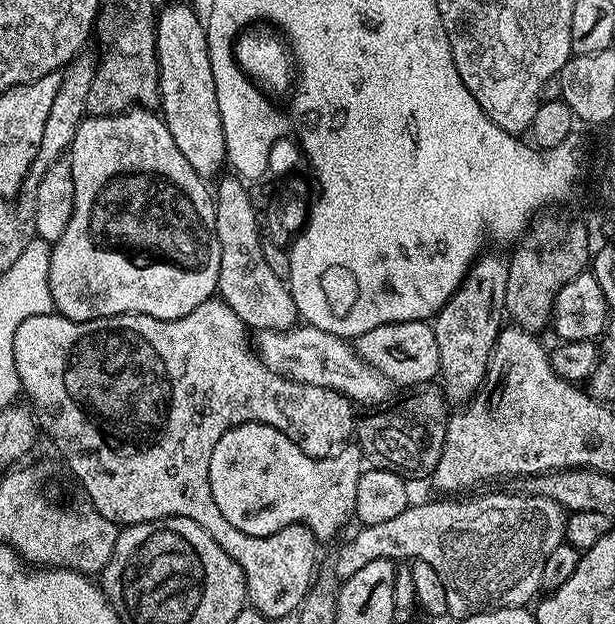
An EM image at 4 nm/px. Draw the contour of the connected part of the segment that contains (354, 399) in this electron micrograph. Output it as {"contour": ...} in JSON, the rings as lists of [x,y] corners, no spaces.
{"contour":[[[295,325],[287,329],[287,331],[259,331],[256,338],[258,338],[258,343],[256,339],[256,354],[258,358],[262,362],[267,363],[278,375],[287,375],[289,379],[295,379],[308,385],[320,385],[321,387],[327,386],[329,380],[329,387],[333,391],[339,391],[341,395],[347,396],[351,404],[354,405],[359,405],[358,403],[374,403],[370,405],[378,405],[391,398],[391,396],[389,397],[390,390],[392,390],[390,379],[384,377],[384,373],[380,373],[372,365],[364,362],[358,356],[357,350],[351,344],[349,347],[342,340],[343,336],[341,334],[325,331],[316,325]]]}

